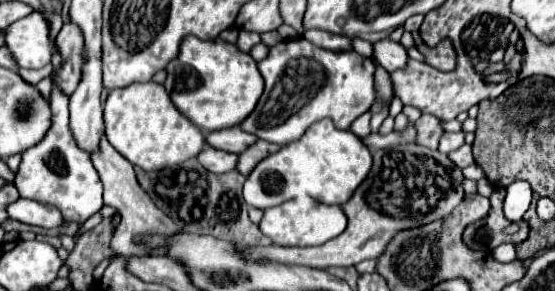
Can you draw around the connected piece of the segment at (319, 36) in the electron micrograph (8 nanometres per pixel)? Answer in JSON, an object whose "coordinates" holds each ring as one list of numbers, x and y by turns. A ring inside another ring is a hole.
{"coordinates":[[304,31,304,37,322,49,352,51,352,39,344,37,344,35,334,35,334,33,326,33,326,31]]}

